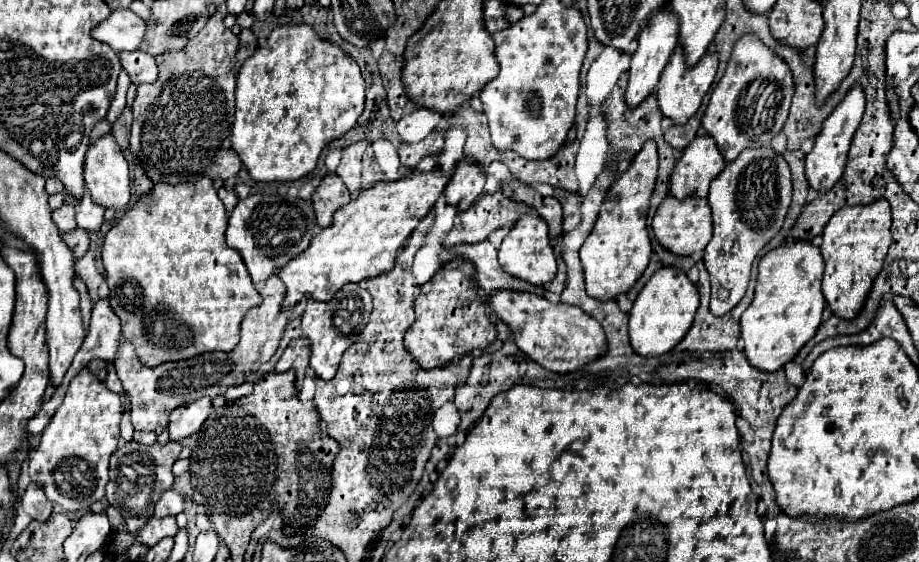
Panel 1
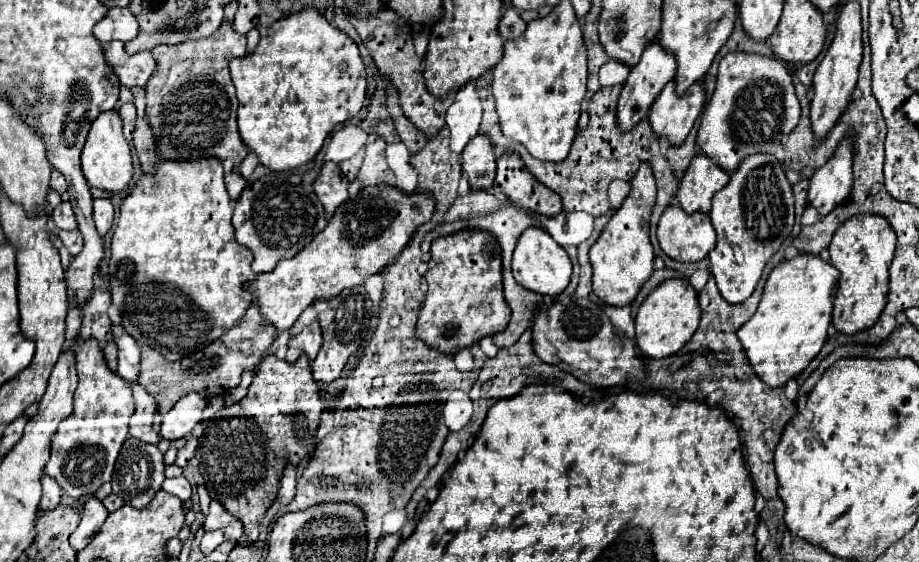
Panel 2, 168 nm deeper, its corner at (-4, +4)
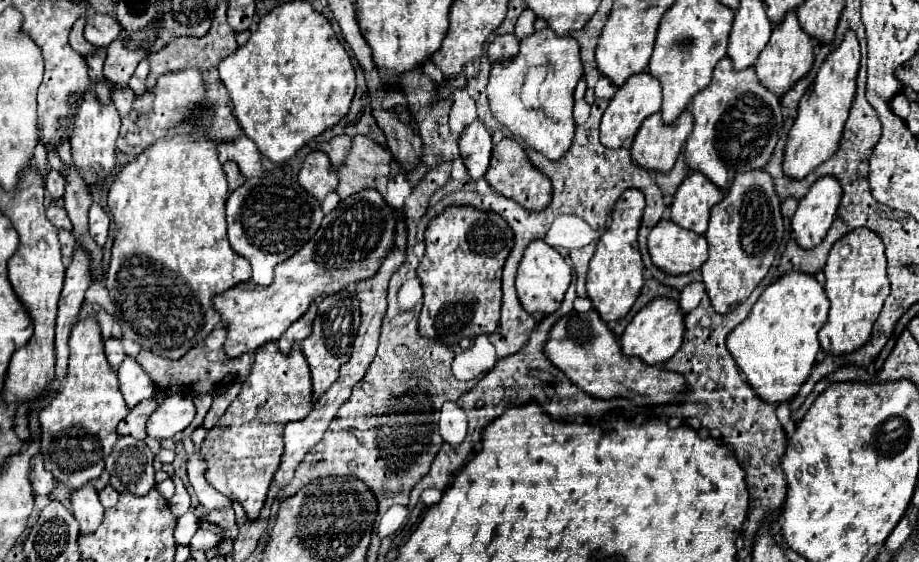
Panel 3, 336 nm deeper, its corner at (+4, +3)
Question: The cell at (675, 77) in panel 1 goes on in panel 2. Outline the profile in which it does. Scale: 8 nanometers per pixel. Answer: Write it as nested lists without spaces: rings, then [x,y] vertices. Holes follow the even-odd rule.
[[[669,81],[649,111],[649,123],[657,135],[667,135],[673,145],[681,145],[705,105],[703,83],[693,83],[685,95],[677,95]]]

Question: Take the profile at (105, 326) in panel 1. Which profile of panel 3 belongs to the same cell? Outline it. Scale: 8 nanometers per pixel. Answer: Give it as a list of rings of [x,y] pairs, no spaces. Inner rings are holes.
[[[125,358],[125,362],[121,364],[119,382],[129,410],[135,408],[141,400],[151,398],[155,394],[155,384],[149,380],[147,372],[133,358]]]

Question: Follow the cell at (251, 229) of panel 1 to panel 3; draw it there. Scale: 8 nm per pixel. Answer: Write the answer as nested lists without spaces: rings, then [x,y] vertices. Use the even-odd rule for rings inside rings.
[[[269,166],[267,172],[259,178],[247,178],[243,186],[239,186],[237,190],[233,190],[227,198],[227,238],[231,248],[247,258],[253,266],[253,282],[257,286],[269,286],[273,280],[273,268],[281,262],[285,262],[289,256],[293,256],[293,252],[299,252],[303,244],[307,244],[311,240],[311,236],[317,232],[317,228],[321,226],[323,220],[323,210],[321,204],[309,196],[309,192],[305,192],[305,188],[301,188],[297,184],[297,172],[293,168],[285,168],[285,166]]]

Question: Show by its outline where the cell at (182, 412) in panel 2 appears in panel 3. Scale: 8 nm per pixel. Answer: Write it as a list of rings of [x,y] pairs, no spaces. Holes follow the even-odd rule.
[[[185,394],[167,396],[149,416],[147,434],[157,440],[175,438],[191,424],[193,416],[195,416],[195,406],[191,396]]]

